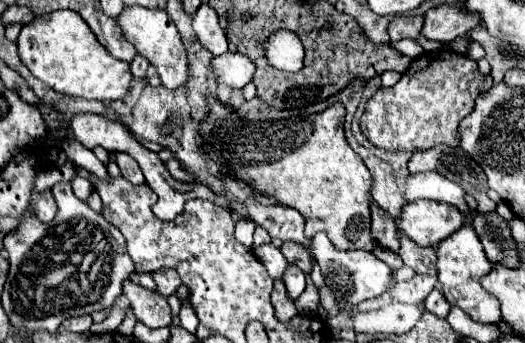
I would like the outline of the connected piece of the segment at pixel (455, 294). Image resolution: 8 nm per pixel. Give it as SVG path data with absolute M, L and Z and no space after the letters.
M463 226L455 234L445 238L443 242L439 242L435 252L437 252L437 276L441 282L441 292L447 298L447 302L453 306L459 306L477 322L497 324L501 320L499 304L479 284L481 276L485 276L493 268L493 264L489 260L485 260L485 252L483 252L481 242L477 240L477 234L473 232L473 228Z

